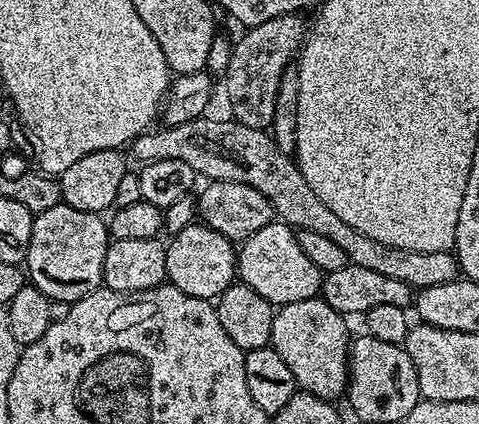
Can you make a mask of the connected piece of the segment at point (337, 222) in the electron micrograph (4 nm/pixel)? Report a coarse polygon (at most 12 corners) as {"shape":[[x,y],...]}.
{"shape":[[204,115],[131,142],[143,165],[181,159],[247,184],[296,231],[412,290],[460,276],[454,252],[405,251],[317,199],[268,130]]}

